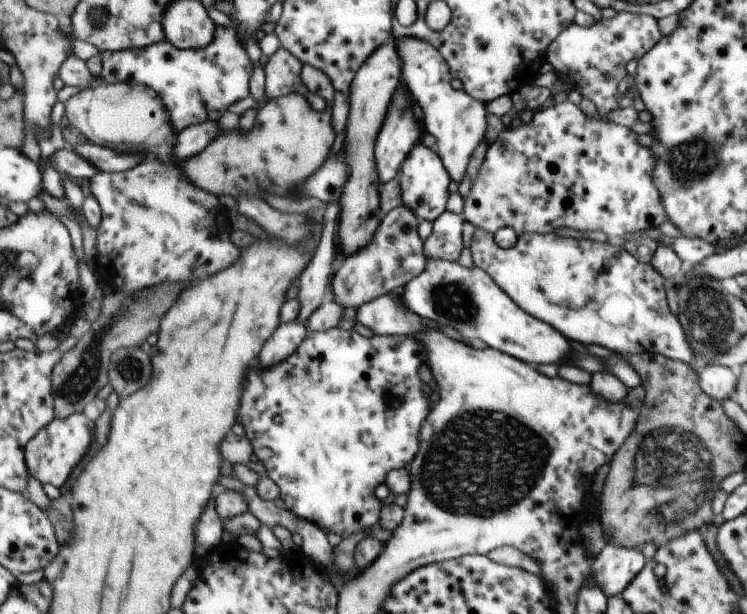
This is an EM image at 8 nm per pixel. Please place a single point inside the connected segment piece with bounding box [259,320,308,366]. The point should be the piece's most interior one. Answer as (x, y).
(285, 340)

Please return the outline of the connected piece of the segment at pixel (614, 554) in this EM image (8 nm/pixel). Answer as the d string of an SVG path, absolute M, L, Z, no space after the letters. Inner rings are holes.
M605 543L590 567L594 584L610 597L619 595L644 564L643 555L638 550Z

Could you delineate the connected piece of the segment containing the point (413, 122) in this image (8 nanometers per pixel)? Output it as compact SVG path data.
M398 85L395 89L386 112L387 126L379 134L379 178L383 178L380 184L397 178L403 158L421 136L419 120L409 110L403 87Z

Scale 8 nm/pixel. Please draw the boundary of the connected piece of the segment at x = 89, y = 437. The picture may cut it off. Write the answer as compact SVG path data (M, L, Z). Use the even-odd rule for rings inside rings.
M77 412L64 420L56 418L26 446L26 461L30 474L42 484L52 484L58 488L65 486L73 468L87 456L93 440L95 422L89 420L85 414Z

